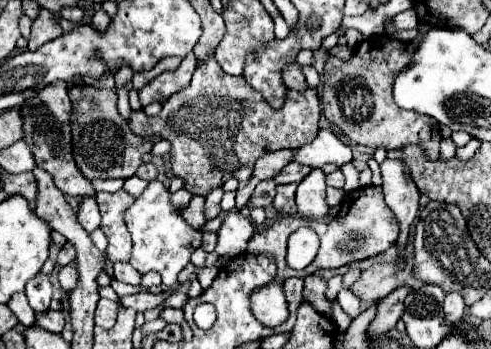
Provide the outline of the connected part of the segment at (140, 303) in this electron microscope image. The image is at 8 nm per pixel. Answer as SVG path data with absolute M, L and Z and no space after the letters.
M139 291L139 293L135 293L135 295L123 297L121 305L123 305L123 307L131 307L131 309L135 309L135 311L147 311L147 309L153 309L153 307L157 307L159 303L163 303L165 297L167 297L167 293L153 295L151 291Z

